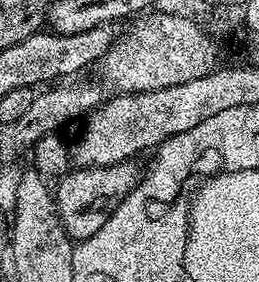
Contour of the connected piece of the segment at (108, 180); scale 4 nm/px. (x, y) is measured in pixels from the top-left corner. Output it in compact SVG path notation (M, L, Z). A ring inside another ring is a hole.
M138 161L118 162L116 166L81 166L72 168L58 179L54 187L55 209L59 212L61 224L67 230L68 238L82 240L93 236L101 229L101 224L115 214L115 210L133 192L141 177Z

